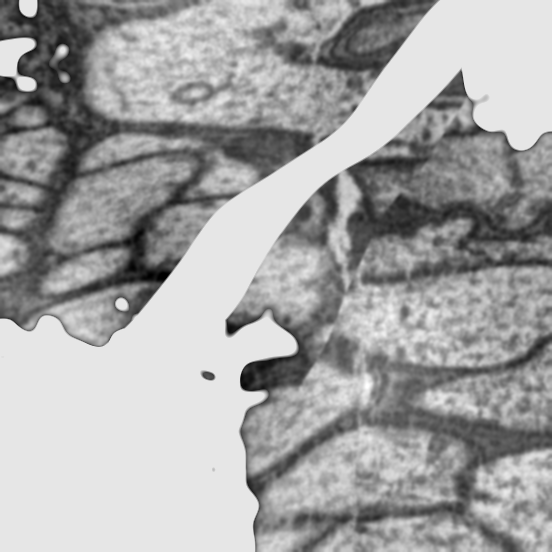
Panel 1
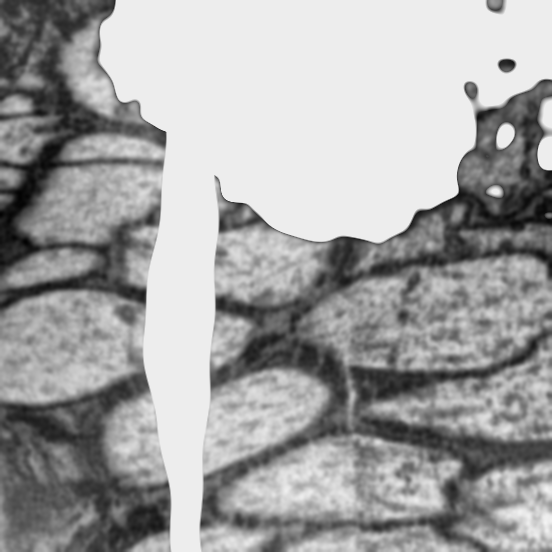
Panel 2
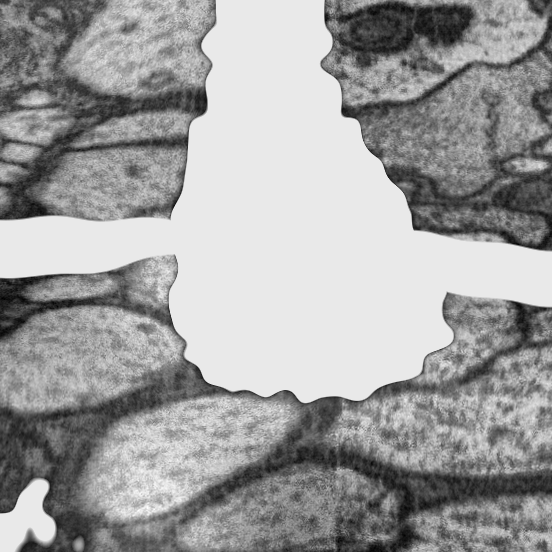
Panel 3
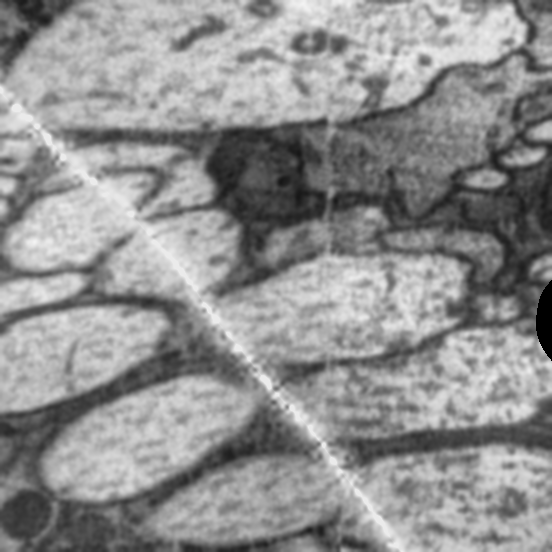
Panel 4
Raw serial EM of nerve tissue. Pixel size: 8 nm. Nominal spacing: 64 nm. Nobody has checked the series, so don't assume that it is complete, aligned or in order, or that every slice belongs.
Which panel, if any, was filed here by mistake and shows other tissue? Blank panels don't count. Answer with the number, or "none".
none

